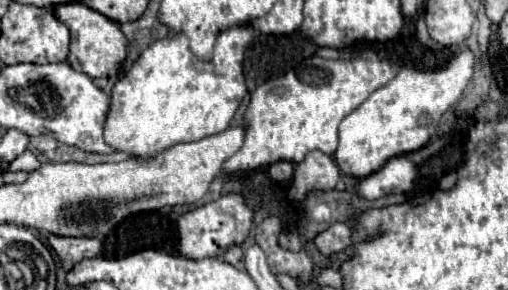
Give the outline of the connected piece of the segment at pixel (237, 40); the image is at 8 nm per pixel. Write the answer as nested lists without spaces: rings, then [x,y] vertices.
[[[251,23],[223,29],[217,35],[213,59],[209,61],[199,59],[189,49],[189,41],[183,33],[169,33],[161,41],[155,41],[113,87],[105,141],[117,151],[147,159],[175,143],[199,141],[225,131],[247,95],[243,57],[251,39]]]

